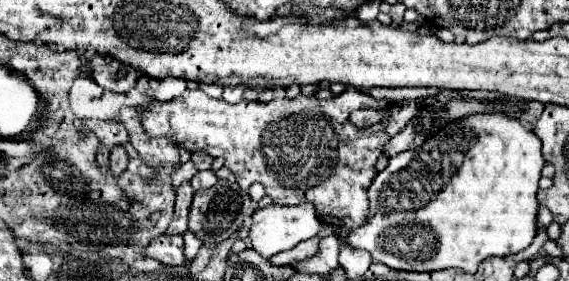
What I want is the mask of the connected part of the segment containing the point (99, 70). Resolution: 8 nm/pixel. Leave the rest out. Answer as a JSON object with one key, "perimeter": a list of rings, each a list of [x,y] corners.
{"perimeter":[[[93,55],[91,69],[93,69],[91,73],[93,73],[95,83],[101,85],[103,89],[109,89],[115,93],[127,93],[137,83],[137,71],[111,57]]]}

